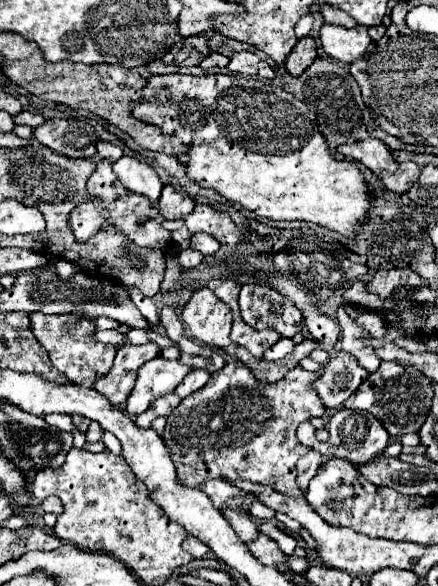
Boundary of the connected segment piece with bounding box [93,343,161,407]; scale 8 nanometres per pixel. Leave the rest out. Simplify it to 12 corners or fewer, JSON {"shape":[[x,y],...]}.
{"shape":[[157,343],[119,347],[111,371],[93,389],[117,407],[137,369],[155,359]]}

